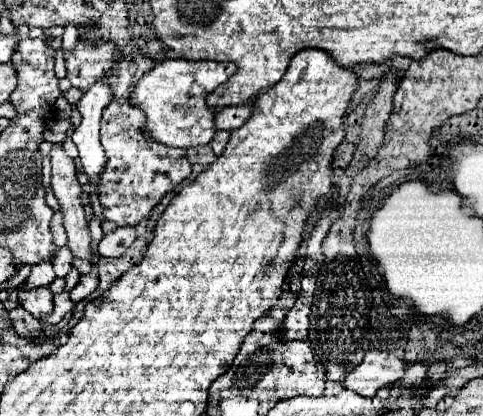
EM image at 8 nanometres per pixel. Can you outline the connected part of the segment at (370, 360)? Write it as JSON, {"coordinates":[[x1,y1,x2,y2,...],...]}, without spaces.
{"coordinates":[[367,351,365,357,363,357,363,361,359,365,355,365,351,371,345,373,341,385,345,389,355,391,361,397,375,397,375,393,383,385,389,385,389,383,393,383,393,381,397,381,397,379,403,377,403,367,405,367,405,363,399,357,391,355,391,353,385,353,385,351]]}

